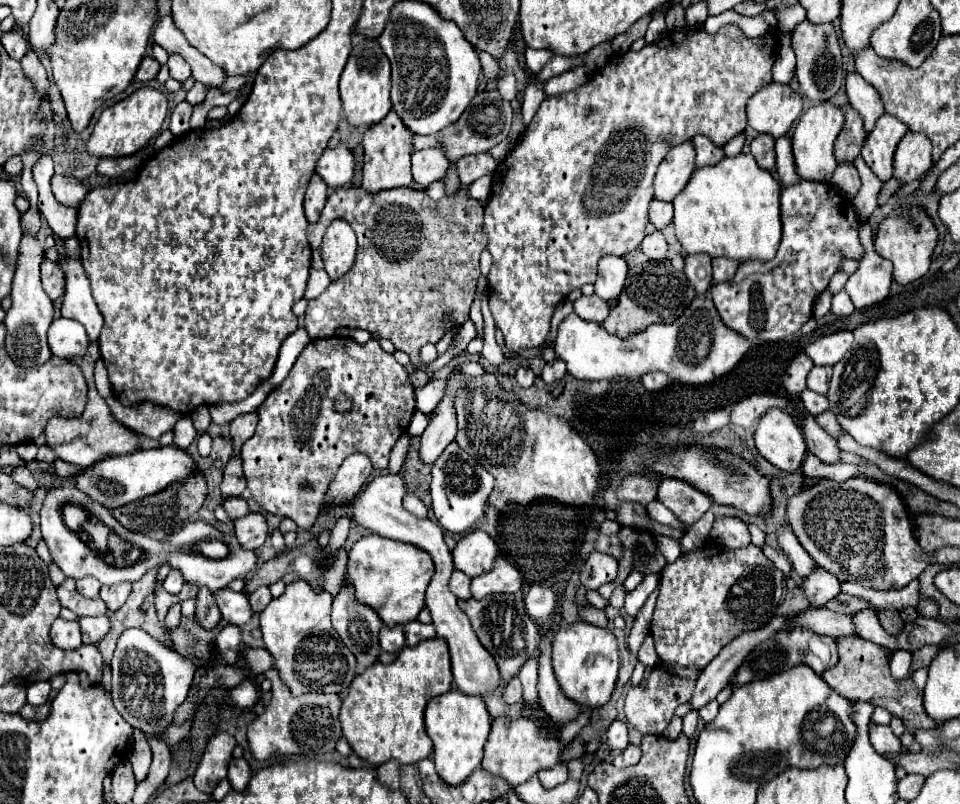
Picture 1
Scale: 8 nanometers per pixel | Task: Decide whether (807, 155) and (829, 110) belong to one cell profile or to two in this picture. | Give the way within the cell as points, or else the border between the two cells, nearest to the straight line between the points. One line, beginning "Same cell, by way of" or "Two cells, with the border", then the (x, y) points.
Same cell, by way of (825, 130)

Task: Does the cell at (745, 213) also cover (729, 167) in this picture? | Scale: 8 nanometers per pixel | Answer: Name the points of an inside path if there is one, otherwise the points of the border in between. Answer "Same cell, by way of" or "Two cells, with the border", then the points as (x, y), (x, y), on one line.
Same cell, by way of (734, 189)

